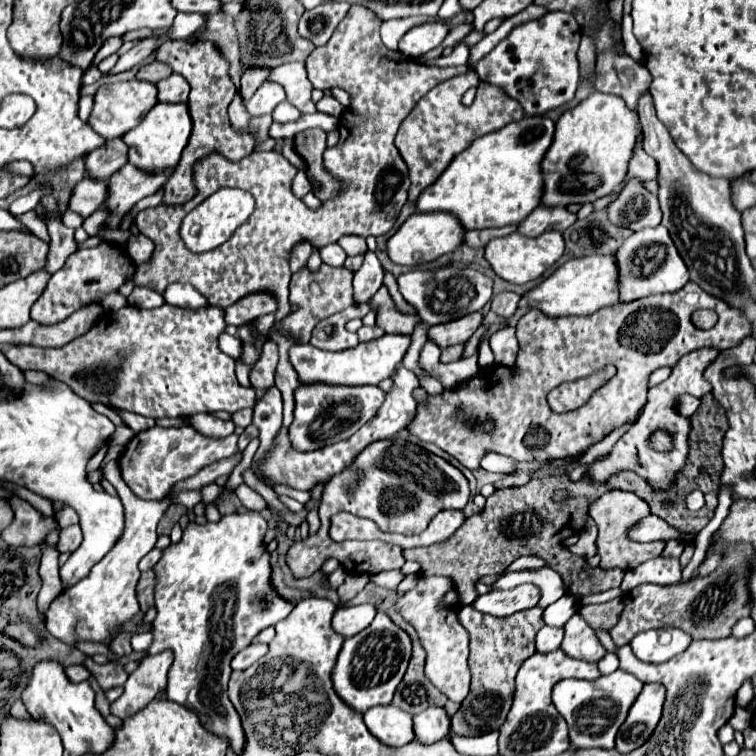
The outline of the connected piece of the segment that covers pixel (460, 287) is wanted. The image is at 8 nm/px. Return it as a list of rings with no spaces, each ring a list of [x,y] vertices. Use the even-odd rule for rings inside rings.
[[[447,267],[439,271],[411,269],[399,275],[397,283],[405,301],[417,309],[423,323],[427,325],[447,323],[447,321],[453,321],[453,319],[459,319],[463,315],[483,309],[491,301],[491,287],[493,287],[493,281],[489,277],[485,277],[481,271],[471,269],[471,267],[465,267],[461,271],[455,267]]]

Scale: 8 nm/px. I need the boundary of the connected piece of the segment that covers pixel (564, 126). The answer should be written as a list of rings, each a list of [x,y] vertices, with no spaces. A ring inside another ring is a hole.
[[[595,91],[577,107],[567,109],[557,121],[553,143],[541,161],[545,179],[541,203],[547,207],[569,203],[583,205],[609,195],[627,173],[639,129],[639,117],[615,95]]]

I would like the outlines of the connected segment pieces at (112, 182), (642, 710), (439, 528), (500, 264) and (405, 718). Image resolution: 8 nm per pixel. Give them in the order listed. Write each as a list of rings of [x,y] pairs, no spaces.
[[[133,165],[121,167],[121,169],[119,169],[117,173],[113,173],[111,179],[107,181],[109,195],[107,195],[107,203],[103,203],[103,207],[105,207],[111,215],[123,217],[127,211],[131,211],[131,207],[133,207],[139,199],[157,193],[157,191],[165,185],[169,173],[171,173],[171,171],[159,173],[159,175],[149,175],[149,173],[139,171],[139,169],[133,167]]]
[[[647,683],[617,733],[615,749],[619,753],[629,753],[651,737],[651,731],[655,731],[663,717],[663,703],[665,687],[659,683]]]
[[[445,509],[439,511],[431,523],[427,525],[427,529],[415,537],[409,535],[395,535],[395,533],[385,533],[383,541],[391,541],[393,545],[399,545],[403,549],[407,547],[427,547],[427,545],[435,545],[441,541],[447,541],[465,521],[463,511],[459,509]]]
[[[547,231],[539,237],[523,237],[519,233],[511,233],[503,239],[491,239],[485,247],[485,259],[491,263],[493,271],[509,281],[509,283],[527,283],[531,279],[541,277],[565,251],[565,241],[559,231]]]
[[[395,705],[371,707],[365,713],[365,725],[383,745],[403,747],[413,741],[411,715]]]

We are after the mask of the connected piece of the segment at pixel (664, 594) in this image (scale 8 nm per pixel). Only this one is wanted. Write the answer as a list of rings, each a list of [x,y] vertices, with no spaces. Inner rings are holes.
[[[733,545],[725,549],[723,565],[719,565],[709,577],[695,577],[687,585],[651,585],[643,583],[625,593],[623,613],[619,623],[609,631],[615,645],[625,645],[635,633],[655,627],[679,627],[693,639],[723,639],[731,633],[731,627],[749,615],[747,575],[753,549],[749,545]]]

